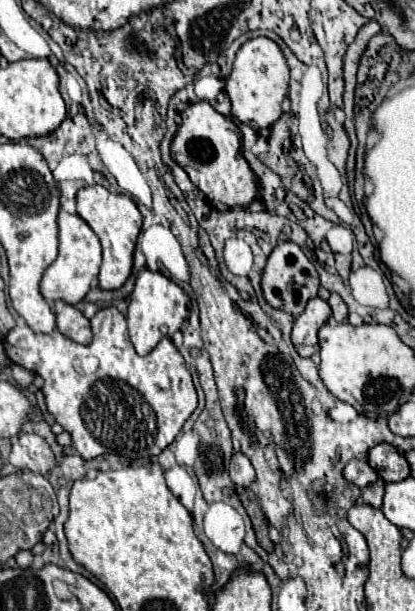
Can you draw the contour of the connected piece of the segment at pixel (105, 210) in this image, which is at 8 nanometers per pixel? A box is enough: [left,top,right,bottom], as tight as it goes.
[77,184,141,290]

